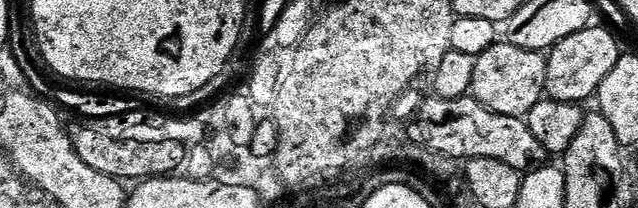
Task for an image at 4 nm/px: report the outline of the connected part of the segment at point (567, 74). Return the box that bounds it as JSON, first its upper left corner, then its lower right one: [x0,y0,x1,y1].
[545,24,620,104]

